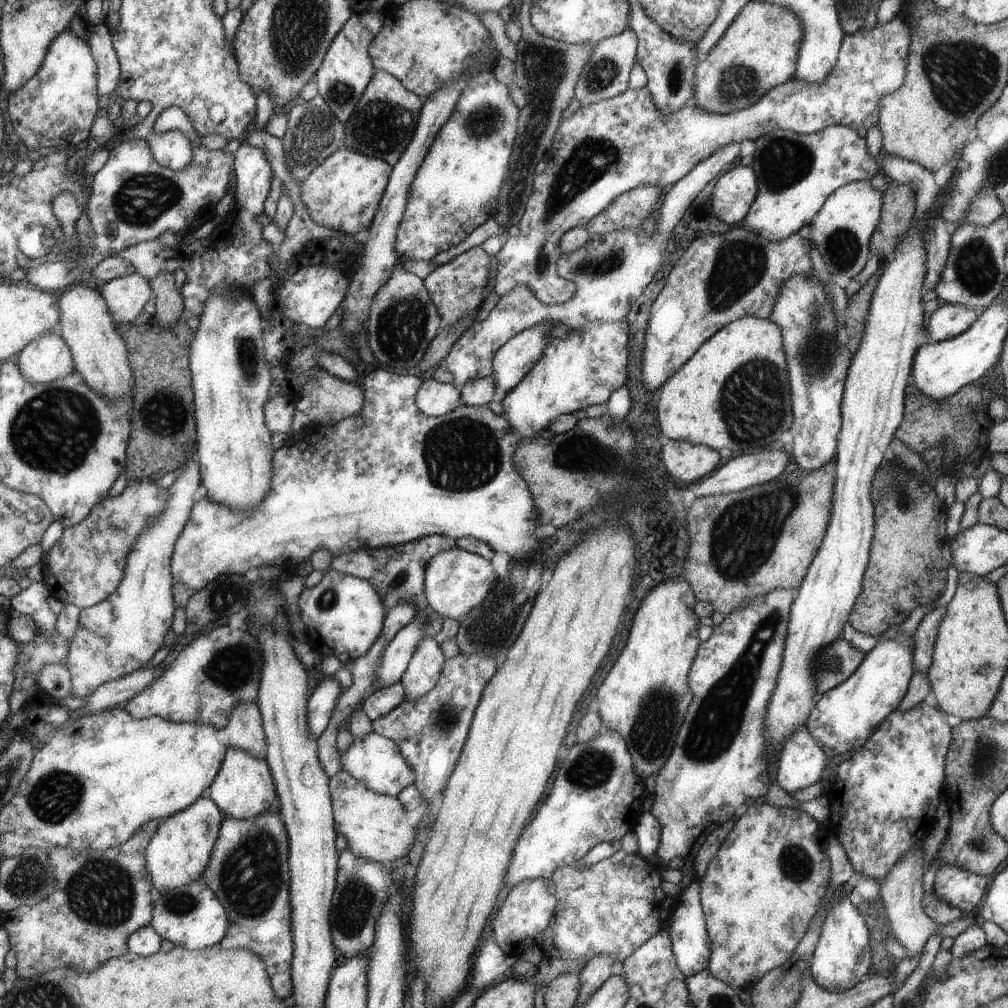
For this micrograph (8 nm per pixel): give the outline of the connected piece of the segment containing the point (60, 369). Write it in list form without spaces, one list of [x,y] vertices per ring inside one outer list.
[[[58,332],[34,339],[14,359],[24,377],[32,383],[49,383],[76,372],[71,347]]]

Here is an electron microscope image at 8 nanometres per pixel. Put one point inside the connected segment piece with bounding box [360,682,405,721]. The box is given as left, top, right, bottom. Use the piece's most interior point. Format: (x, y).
(378, 704)

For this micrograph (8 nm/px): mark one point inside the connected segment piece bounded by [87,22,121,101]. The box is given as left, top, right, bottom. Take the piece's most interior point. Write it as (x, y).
(99, 41)

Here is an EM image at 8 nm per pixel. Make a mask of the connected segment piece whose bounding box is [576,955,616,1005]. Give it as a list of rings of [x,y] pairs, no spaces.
[[[596,955],[584,964],[582,970],[577,972],[580,976],[581,986],[576,1004],[583,1005],[612,975],[612,964],[616,960],[608,955]]]

